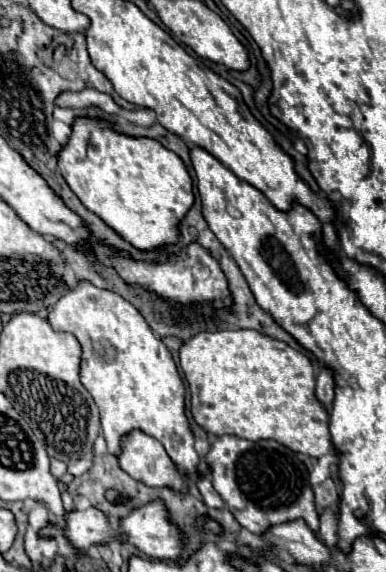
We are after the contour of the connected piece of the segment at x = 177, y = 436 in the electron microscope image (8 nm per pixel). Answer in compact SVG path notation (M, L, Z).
M79 282L73 290L67 290L65 296L49 310L49 322L57 332L71 332L79 340L79 344L83 346L81 382L89 390L89 394L93 396L97 408L99 408L101 430L103 430L103 438L107 442L107 452L113 456L119 456L123 436L127 436L133 430L141 430L141 432L157 438L163 444L165 452L175 462L177 470L183 476L189 476L197 484L197 488L199 488L199 492L209 508L223 508L223 500L215 492L211 480L205 474L201 474L201 460L193 448L195 436L193 436L193 430L191 430L189 420L185 416L183 380L177 372L173 356L169 354L165 344L153 336L153 332L145 324L143 316L129 302L121 300L121 296L93 288L93 284Z

